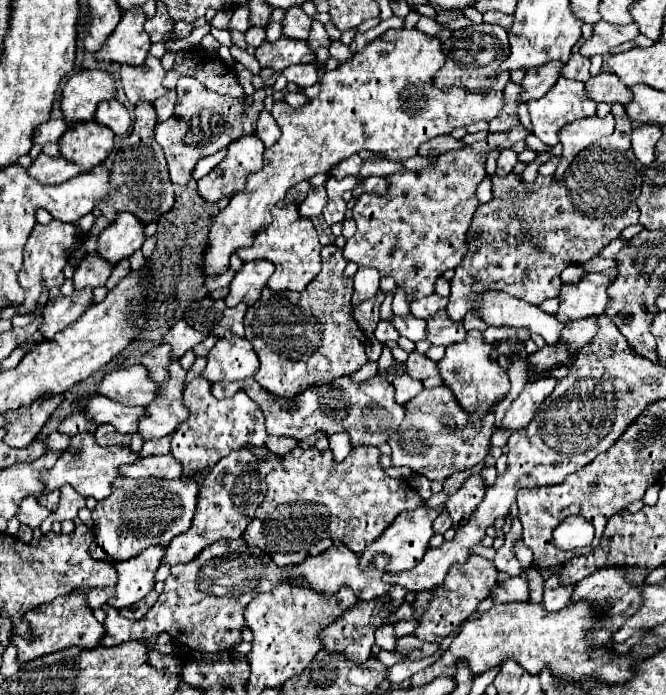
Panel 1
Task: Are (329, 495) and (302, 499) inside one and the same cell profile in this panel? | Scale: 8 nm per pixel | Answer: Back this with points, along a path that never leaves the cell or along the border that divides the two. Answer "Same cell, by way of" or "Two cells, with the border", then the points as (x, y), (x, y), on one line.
Same cell, by way of (313, 497)

